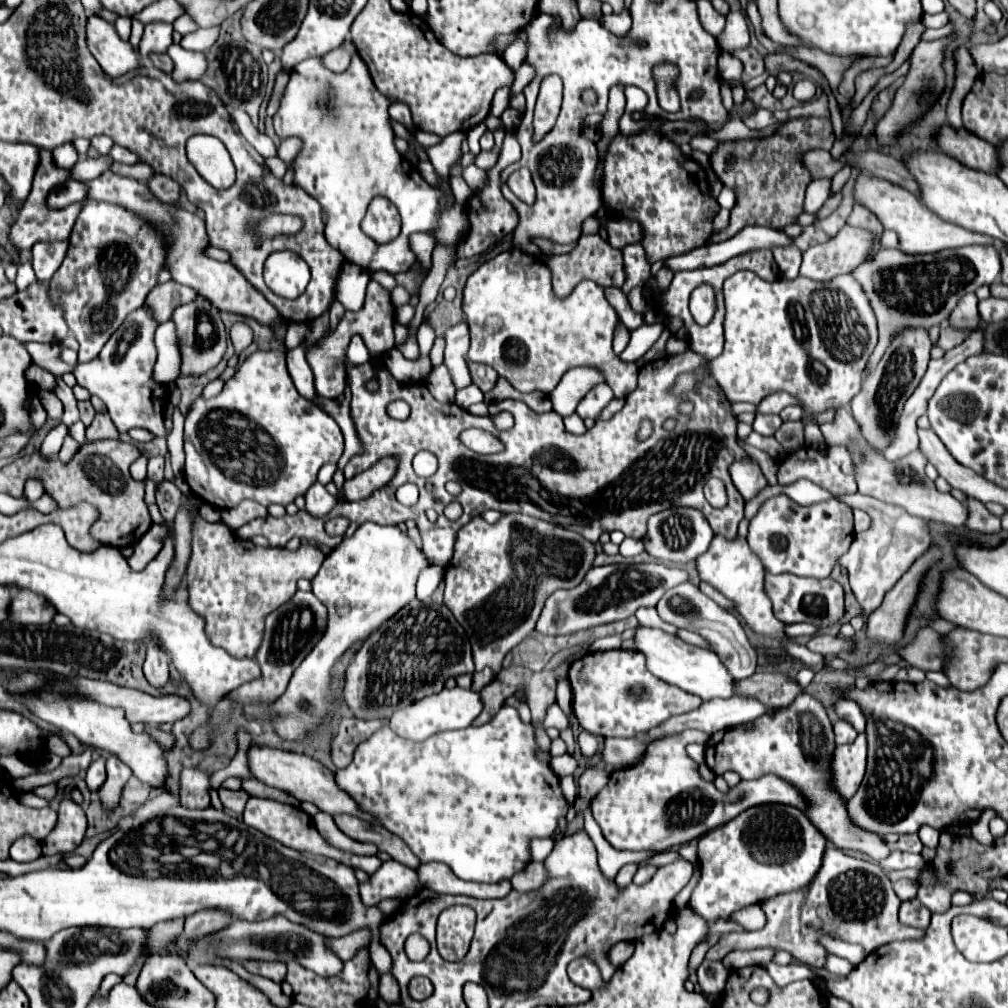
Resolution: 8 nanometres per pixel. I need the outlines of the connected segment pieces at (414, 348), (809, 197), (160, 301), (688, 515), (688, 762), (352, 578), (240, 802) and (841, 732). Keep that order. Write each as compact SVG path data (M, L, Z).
M408 334L408 338L402 344L398 344L396 348L402 352L404 358L410 358L410 360L418 358L418 342L416 342L416 336L412 336L412 334Z
M816 178L810 182L806 190L806 202L804 202L804 208L808 214L816 214L816 210L820 210L822 204L828 200L830 184L832 184L830 178Z
M170 280L166 284L156 284L152 288L152 292L146 298L146 308L150 310L156 324L162 324L170 318L170 314L174 312L176 306L194 302L194 298L198 298L198 294L192 288Z
M670 508L650 516L648 534L644 536L646 552L662 564L686 564L702 556L714 538L714 532L702 512L694 508Z
M684 730L678 736L666 736L662 740L656 740L648 746L646 760L638 766L618 770L610 776L608 786L594 798L592 802L592 816L598 822L604 838L616 848L616 850L652 850L652 852L664 852L666 848L672 848L676 844L686 844L698 836L702 836L708 830L714 830L716 826L722 826L736 818L740 812L760 806L760 804L790 804L794 808L804 808L802 796L790 786L788 782L776 778L774 774L762 776L760 780L742 780L738 786L730 788L728 794L722 794L716 790L712 782L706 782L698 774L698 764L686 754L686 744L698 742L706 745L708 734L700 730Z
M364 522L354 536L344 538L340 546L336 546L324 560L320 572L312 580L312 592L324 602L328 608L328 628L324 638L314 646L314 650L304 658L304 662L294 670L292 680L286 688L286 692L270 706L270 720L274 732L288 742L298 742L306 738L306 734L326 722L330 716L330 702L328 702L328 690L332 682L332 668L338 662L338 658L360 638L370 636L382 622L386 622L390 616L394 616L400 608L404 608L414 598L414 586L418 572L426 568L428 562L418 550L412 540L398 528L398 526L380 526L374 522Z
M220 788L218 794L220 794L220 800L222 800L224 808L228 808L228 810L232 810L232 812L236 812L236 814L242 814L244 804L246 804L246 800L248 800L248 794L246 794L244 790L232 792L232 790Z
M842 718L836 722L836 744L850 744L850 742L854 742L856 736L858 736L858 732L854 730L854 726L850 726L850 722L846 722Z

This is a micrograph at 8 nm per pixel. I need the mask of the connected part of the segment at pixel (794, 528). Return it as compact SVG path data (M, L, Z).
M774 496L766 500L750 520L746 540L750 550L760 558L764 570L770 574L790 572L796 576L828 578L836 560L854 540L852 510L838 500L800 506L786 496Z

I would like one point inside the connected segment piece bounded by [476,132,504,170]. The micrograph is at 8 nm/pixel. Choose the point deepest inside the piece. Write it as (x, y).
(485, 160)

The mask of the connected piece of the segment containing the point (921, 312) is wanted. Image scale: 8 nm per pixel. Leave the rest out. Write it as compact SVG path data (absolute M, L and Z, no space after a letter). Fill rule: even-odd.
M966 246L966 248L956 248L956 250L942 250L942 252L934 252L934 254L906 254L900 248L880 248L876 252L874 258L864 260L854 272L854 280L862 286L862 290L866 292L870 306L876 314L878 320L878 346L874 350L874 354L870 356L868 364L878 364L882 354L886 352L886 348L890 346L890 342L894 338L898 338L898 334L906 328L924 328L930 330L936 324L942 324L942 320L946 320L950 316L950 312L956 308L956 304L960 302L962 296L976 292L980 286L990 286L992 282L996 282L1000 278L1000 256L996 252L996 248L992 246Z

